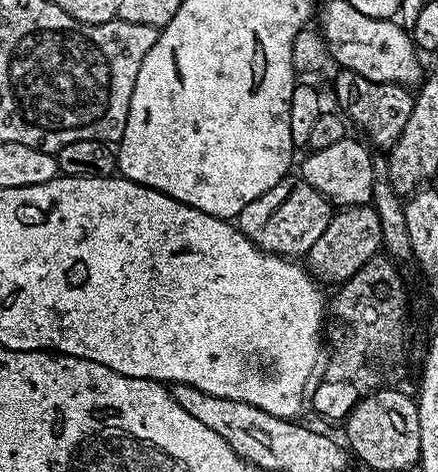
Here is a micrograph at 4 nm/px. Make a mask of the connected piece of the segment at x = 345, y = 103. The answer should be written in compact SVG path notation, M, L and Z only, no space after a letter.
M341 70L339 74L336 79L338 105L336 107L342 112L344 119L353 128L356 126L361 131L359 134L373 148L392 148L398 141L398 137L402 137L402 129L406 129L406 121L410 121L413 92L403 87L401 83L375 83L353 71Z

